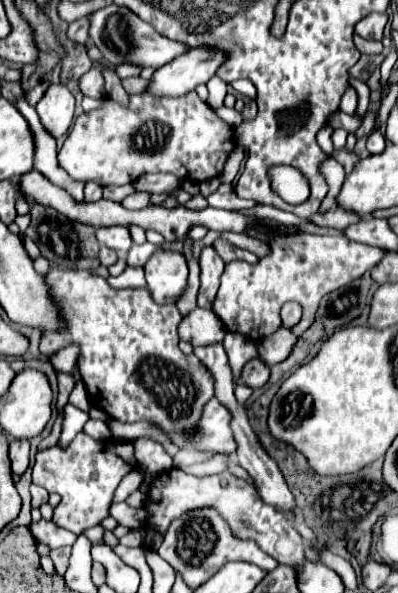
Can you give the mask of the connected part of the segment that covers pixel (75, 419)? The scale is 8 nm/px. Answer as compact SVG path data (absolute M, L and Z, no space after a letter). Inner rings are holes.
M70 403L64 407L64 413L66 413L66 419L64 419L62 435L60 435L60 443L62 445L70 443L70 439L74 439L74 435L80 433L82 427L84 427L84 423L90 419L86 411L82 411L82 409L78 409L78 407L70 405Z

